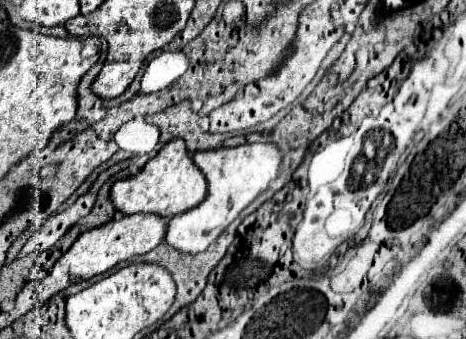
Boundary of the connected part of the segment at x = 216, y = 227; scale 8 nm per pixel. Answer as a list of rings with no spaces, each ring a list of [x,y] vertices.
[[[245,143],[231,149],[221,147],[193,153],[193,161],[207,179],[207,197],[195,209],[175,215],[167,223],[165,233],[165,243],[183,255],[203,253],[255,197],[269,189],[271,181],[279,175],[283,153],[273,143]]]

